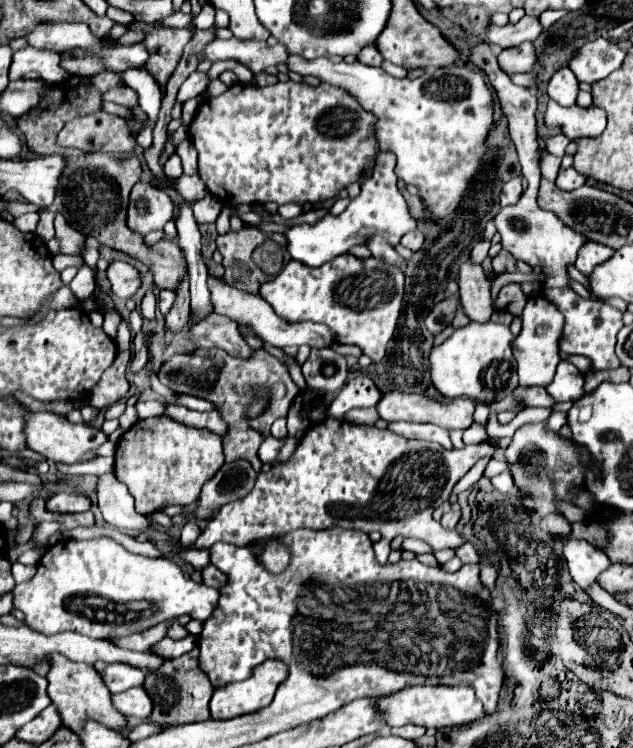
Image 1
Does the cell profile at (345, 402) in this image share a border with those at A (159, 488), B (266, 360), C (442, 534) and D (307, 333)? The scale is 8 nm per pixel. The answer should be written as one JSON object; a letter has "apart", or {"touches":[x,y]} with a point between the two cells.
{"A":"apart","B":"apart","C":{"touches":[335,417]},"D":"apart"}

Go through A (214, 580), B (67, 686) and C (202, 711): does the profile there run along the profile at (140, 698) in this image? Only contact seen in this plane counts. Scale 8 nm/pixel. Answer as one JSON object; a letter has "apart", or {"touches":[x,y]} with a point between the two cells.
{"A":"apart","B":{"touches":[117,709]},"C":{"touches":[152,702]}}

